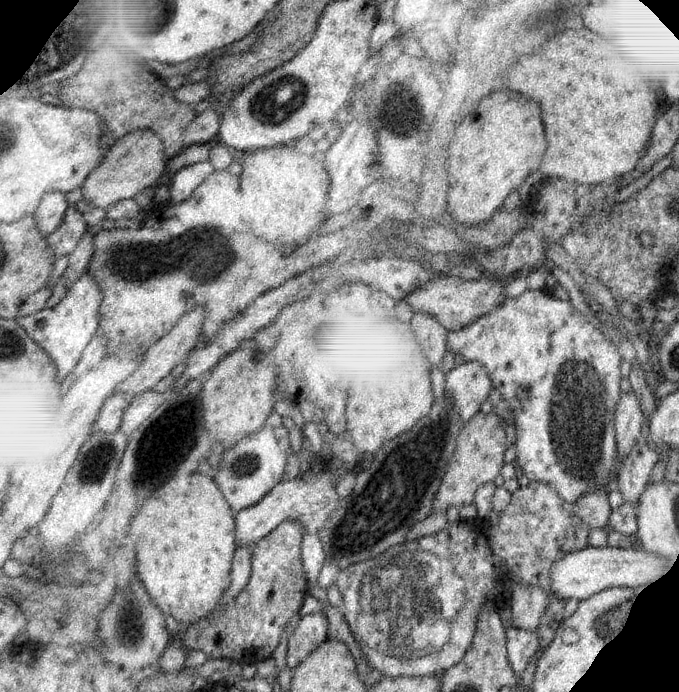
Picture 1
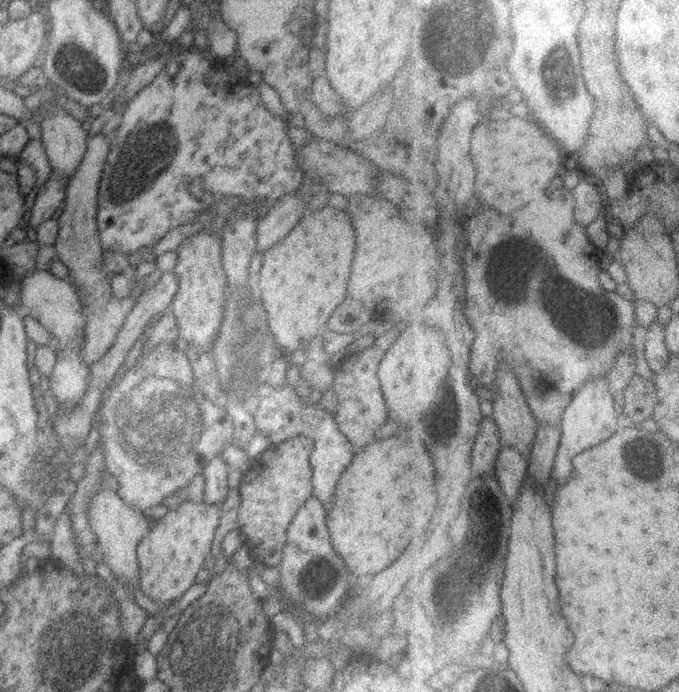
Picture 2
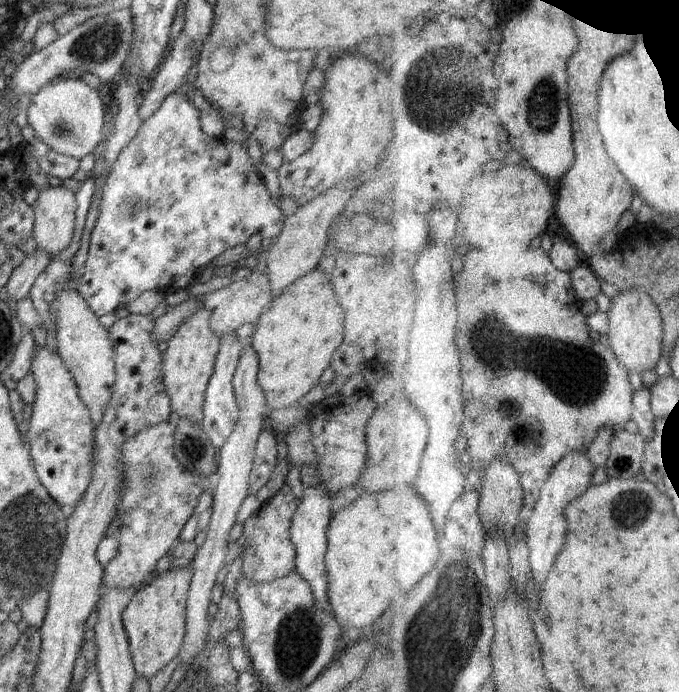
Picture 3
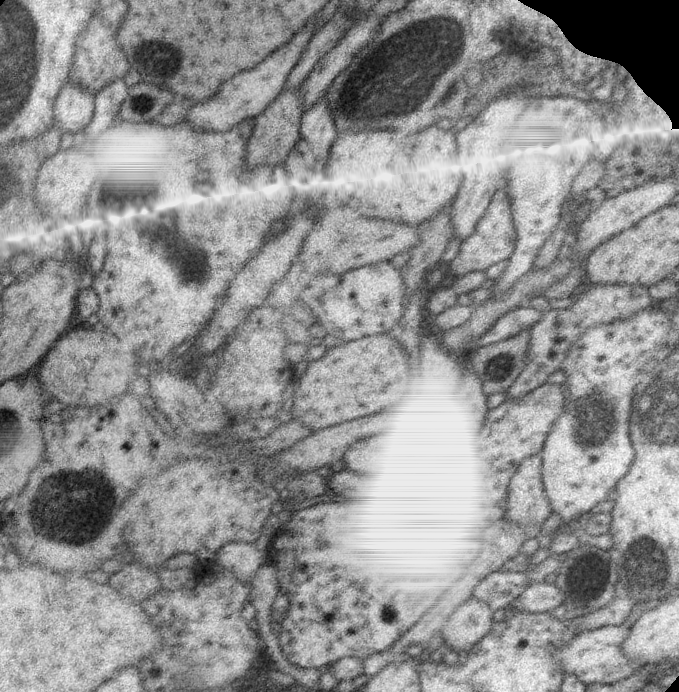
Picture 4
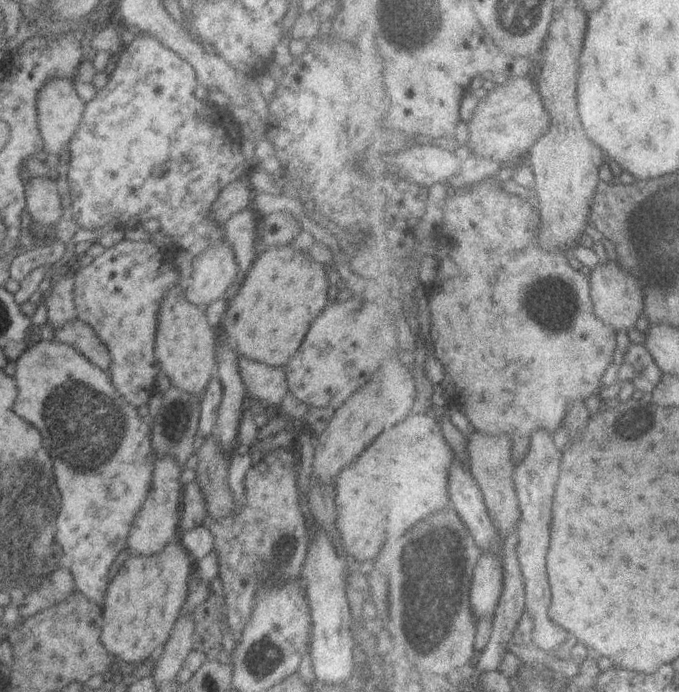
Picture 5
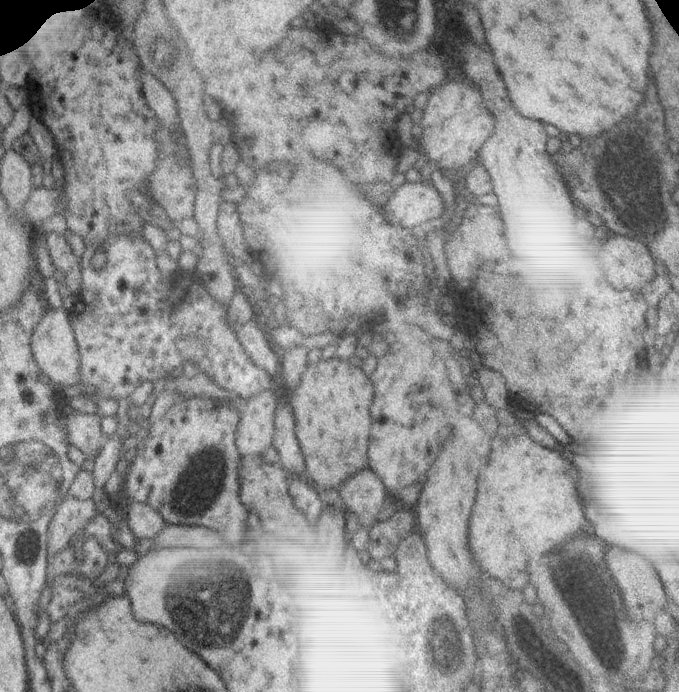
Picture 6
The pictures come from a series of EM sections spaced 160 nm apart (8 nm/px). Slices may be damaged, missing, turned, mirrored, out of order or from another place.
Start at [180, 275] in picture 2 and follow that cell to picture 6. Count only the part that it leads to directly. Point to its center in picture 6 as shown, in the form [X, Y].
[265, 488]

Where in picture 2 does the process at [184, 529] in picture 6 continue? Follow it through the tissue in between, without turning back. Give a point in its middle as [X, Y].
[78, 247]

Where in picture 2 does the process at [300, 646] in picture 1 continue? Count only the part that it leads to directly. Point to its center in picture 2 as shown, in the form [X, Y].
[217, 490]

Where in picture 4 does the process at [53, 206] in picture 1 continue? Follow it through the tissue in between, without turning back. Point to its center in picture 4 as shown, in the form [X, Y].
[72, 107]

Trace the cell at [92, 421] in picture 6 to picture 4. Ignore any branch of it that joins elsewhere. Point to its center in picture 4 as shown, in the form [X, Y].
[461, 631]

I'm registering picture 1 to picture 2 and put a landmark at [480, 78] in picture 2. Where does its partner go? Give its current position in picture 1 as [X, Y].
[355, 134]

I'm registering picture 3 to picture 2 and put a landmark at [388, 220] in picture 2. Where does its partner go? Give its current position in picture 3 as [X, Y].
[371, 273]

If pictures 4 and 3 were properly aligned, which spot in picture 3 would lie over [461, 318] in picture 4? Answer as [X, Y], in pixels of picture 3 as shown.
[252, 475]

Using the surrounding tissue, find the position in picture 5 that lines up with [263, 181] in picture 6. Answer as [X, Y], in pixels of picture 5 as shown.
[322, 76]

